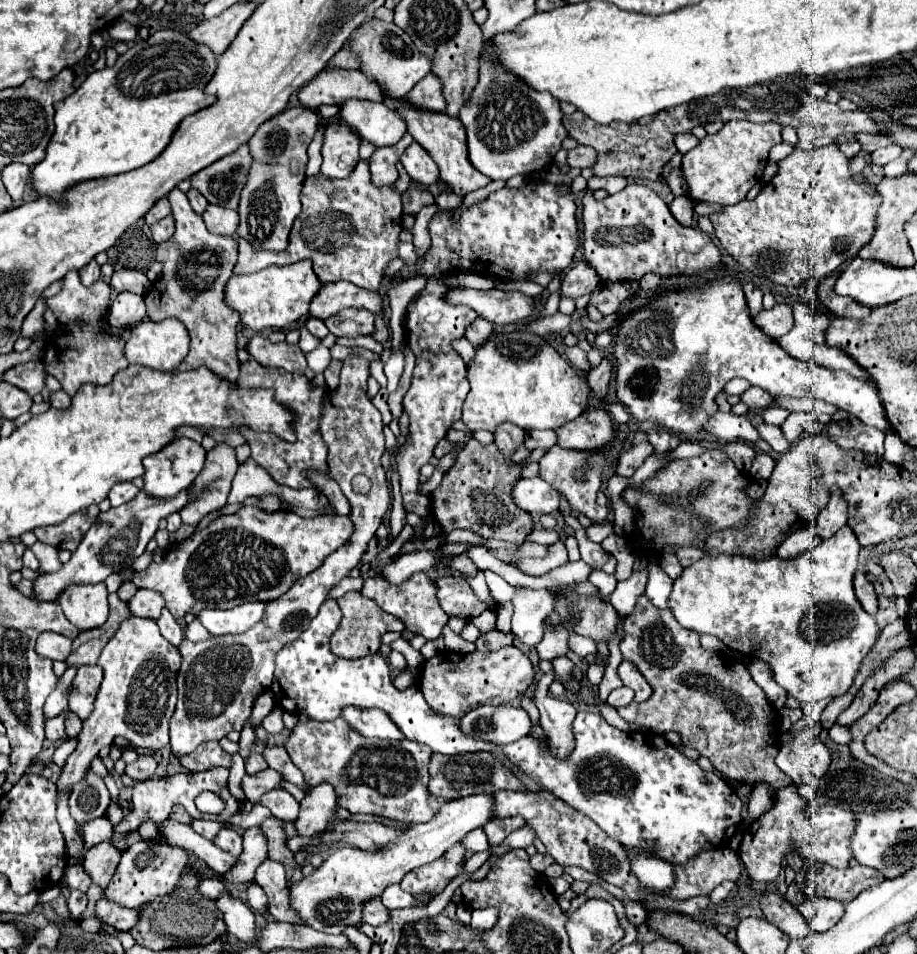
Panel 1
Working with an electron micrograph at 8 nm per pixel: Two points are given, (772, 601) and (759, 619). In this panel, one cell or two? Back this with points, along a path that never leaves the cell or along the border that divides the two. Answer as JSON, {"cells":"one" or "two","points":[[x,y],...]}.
{"cells":"one","points":[[764,610]]}

